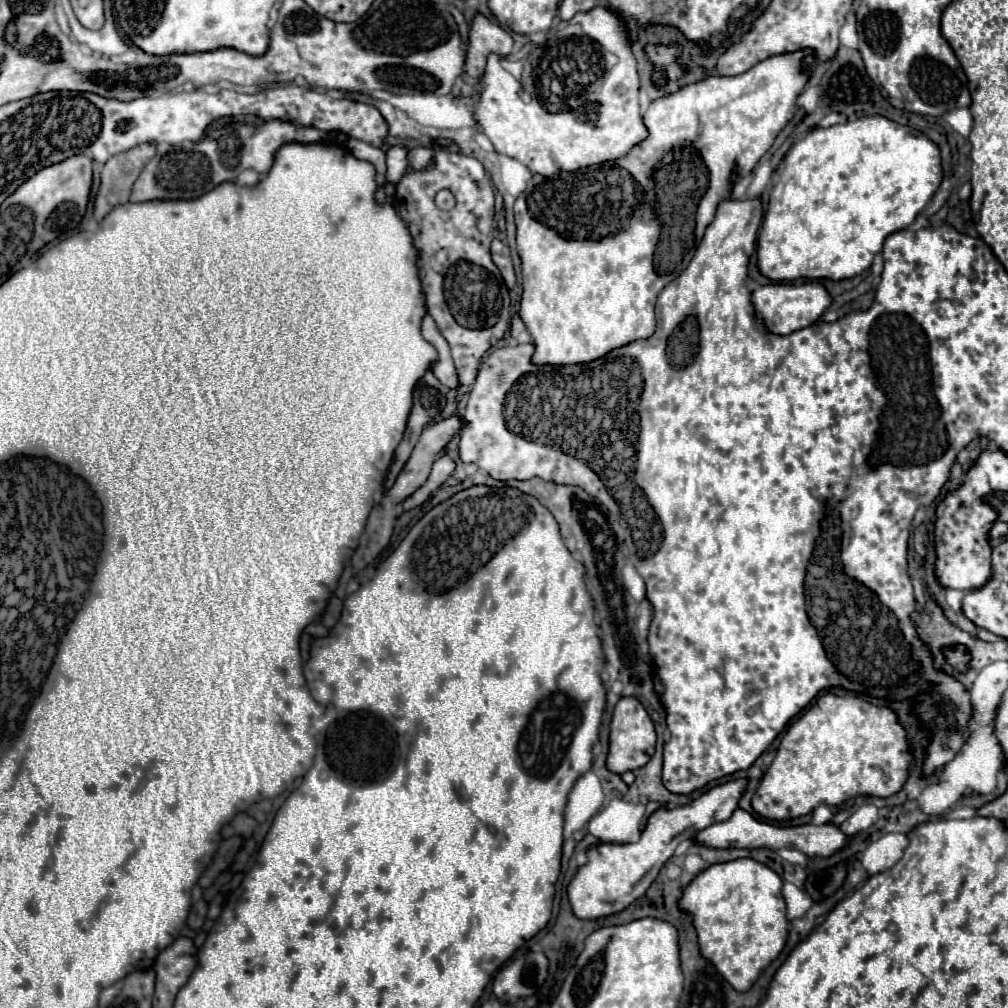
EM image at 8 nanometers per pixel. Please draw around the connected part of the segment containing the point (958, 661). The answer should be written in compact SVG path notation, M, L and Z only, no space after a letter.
M962 647L956 649L956 651L948 651L948 649L946 649L946 659L948 659L952 665L956 665L960 671L966 669L966 661L968 661L968 659L966 659Z

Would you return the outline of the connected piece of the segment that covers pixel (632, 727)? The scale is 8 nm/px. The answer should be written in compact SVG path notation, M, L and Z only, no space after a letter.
M622 697L614 707L614 715L610 723L610 751L608 751L606 767L616 775L640 769L654 755L654 745L656 745L656 731L646 709L640 705L638 699Z

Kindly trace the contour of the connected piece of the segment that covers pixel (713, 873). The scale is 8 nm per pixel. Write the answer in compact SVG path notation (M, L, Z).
M736 859L730 863L718 863L698 873L684 889L678 901L678 909L692 915L692 925L698 933L700 953L702 957L716 967L716 971L736 989L748 991L760 971L768 967L784 949L788 935L788 919L786 919L786 903L780 895L782 879L766 865L754 859Z

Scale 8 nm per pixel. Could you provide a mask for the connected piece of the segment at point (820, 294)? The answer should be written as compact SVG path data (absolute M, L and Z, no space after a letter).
M776 283L776 285L758 287L752 293L752 305L754 305L758 317L762 319L766 329L774 335L790 335L798 329L810 327L814 321L818 321L818 317L824 313L824 309L830 303L832 303L830 295L818 283L800 283L800 285Z

